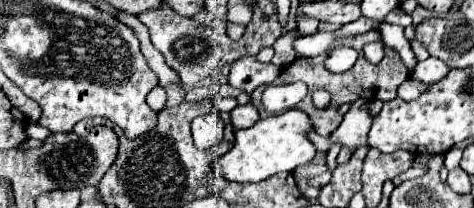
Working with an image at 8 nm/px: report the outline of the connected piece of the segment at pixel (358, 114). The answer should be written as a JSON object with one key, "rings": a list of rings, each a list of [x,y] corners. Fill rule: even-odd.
{"rings":[[[360,96],[354,102],[350,102],[350,110],[344,114],[342,124],[330,136],[320,136],[316,132],[310,132],[310,140],[314,140],[314,146],[320,152],[328,152],[334,144],[340,144],[342,148],[356,152],[358,148],[368,146],[370,124],[372,124],[370,100]]]}

